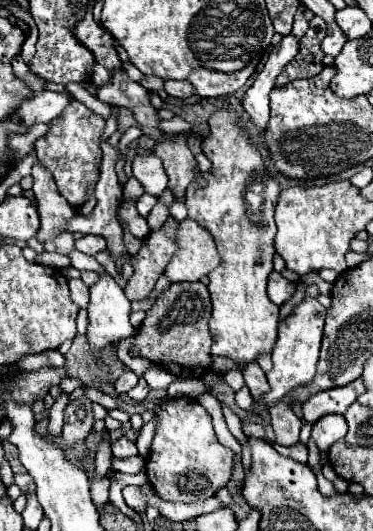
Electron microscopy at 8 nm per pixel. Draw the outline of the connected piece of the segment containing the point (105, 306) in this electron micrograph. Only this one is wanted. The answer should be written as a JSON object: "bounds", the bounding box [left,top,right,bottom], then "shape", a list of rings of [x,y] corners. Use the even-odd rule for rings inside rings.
{"bounds":[86,273,134,351],"shape":[[[100,273],[98,281],[90,287],[88,319],[90,327],[86,337],[92,351],[100,351],[116,339],[134,333],[130,323],[130,301],[110,273]]]}

